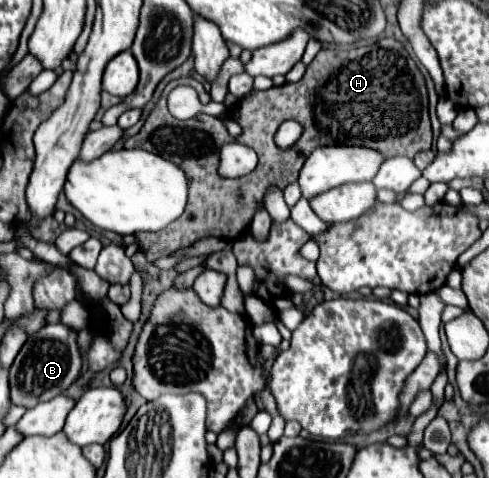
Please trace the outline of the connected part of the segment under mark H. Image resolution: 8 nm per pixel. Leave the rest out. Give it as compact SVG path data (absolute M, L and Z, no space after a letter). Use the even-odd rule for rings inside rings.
M392 37L378 39L376 43L368 45L368 53L352 53L346 63L340 63L336 53L338 49L322 49L298 83L286 83L268 91L252 91L242 99L240 107L232 111L232 117L238 119L242 127L244 145L252 147L258 155L258 167L238 179L224 179L218 175L220 145L232 141L222 121L206 113L180 121L172 117L166 107L166 97L174 87L186 83L198 85L198 81L186 77L166 85L156 109L150 113L140 133L126 141L126 147L146 149L182 167L186 177L190 177L190 191L186 211L174 223L170 223L170 227L156 233L134 233L138 247L148 261L168 257L178 247L190 245L200 237L242 237L246 233L246 225L254 217L254 201L262 203L262 197L270 185L284 189L286 185L294 183L314 147L364 145L384 153L384 157L404 155L410 159L416 153L430 149L432 127L428 117L428 93L424 77L404 45ZM284 119L296 119L304 127L302 137L288 151L278 149L274 143L274 133Z

